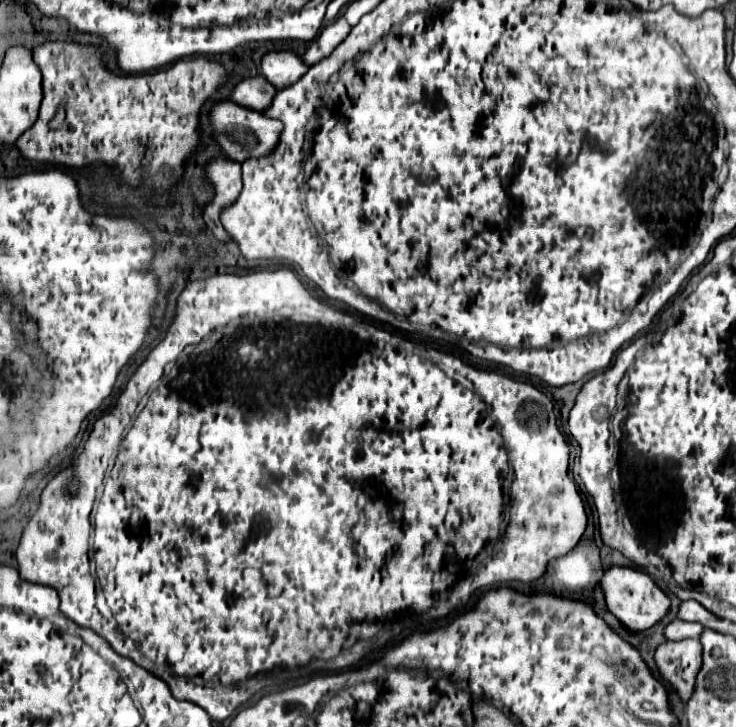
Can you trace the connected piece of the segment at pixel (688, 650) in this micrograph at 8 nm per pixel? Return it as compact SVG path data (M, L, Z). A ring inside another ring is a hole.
M688 638L680 642L664 642L656 648L654 662L660 676L686 702L688 694L692 694L696 670L700 670L700 640Z

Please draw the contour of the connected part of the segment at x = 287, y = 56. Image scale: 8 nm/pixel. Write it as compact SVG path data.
M268 52L262 58L260 68L262 68L262 76L276 90L288 88L308 70L308 66L304 66L304 62L300 62L300 58L292 52Z

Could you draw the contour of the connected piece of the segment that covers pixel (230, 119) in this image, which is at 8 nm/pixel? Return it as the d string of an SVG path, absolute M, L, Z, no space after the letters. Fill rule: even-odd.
M234 102L214 104L208 112L208 118L210 118L210 126L212 126L212 132L220 150L226 154L226 158L236 160L236 162L244 162L246 158L268 154L268 150L276 146L276 138L280 136L280 130L282 130L280 122L264 118L262 112L238 106Z

